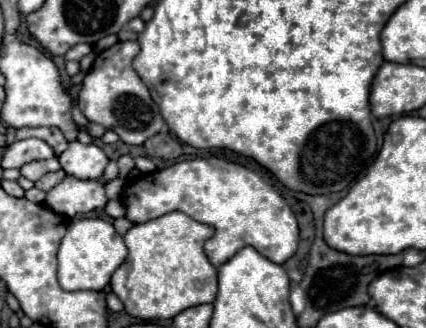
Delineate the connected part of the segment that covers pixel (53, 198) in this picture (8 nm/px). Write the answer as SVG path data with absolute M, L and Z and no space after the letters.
M65 176L63 182L59 182L53 190L49 190L45 198L45 206L67 218L99 210L105 204L107 194L99 180L77 180L73 176Z

